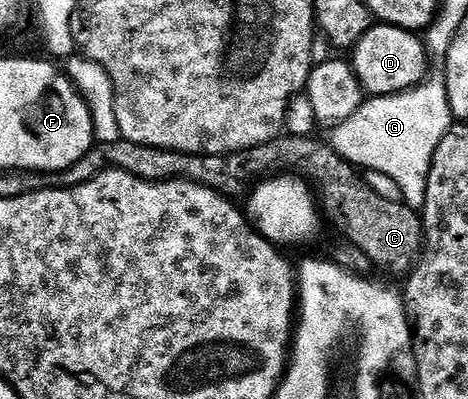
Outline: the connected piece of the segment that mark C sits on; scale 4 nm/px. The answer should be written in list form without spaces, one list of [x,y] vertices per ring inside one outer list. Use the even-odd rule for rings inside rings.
[[[281,136],[255,146],[252,150],[242,150],[235,154],[183,154],[177,150],[163,150],[157,146],[119,140],[93,145],[86,156],[82,156],[82,160],[51,175],[50,182],[56,188],[77,186],[90,181],[103,170],[121,170],[145,178],[147,182],[197,182],[218,191],[225,198],[236,200],[240,193],[243,195],[257,180],[286,169],[298,171],[315,187],[322,199],[323,209],[327,213],[329,210],[342,225],[348,226],[347,241],[356,245],[359,253],[363,256],[365,254],[374,265],[401,276],[407,275],[416,265],[424,248],[424,223],[421,215],[413,207],[405,206],[403,201],[395,203],[382,200],[367,185],[357,167],[341,158],[340,153],[333,150],[327,141],[315,142],[312,138]]]

